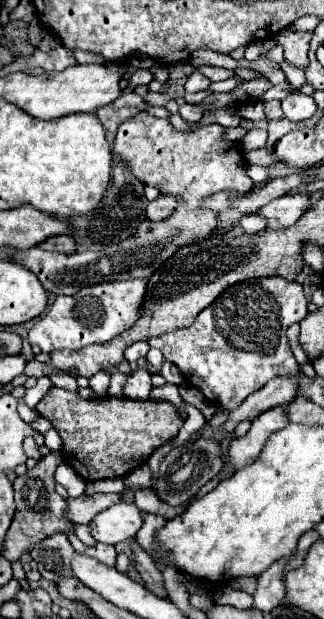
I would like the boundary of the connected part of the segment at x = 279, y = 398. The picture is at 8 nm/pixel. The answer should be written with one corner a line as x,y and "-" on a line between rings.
275,377
275,379
271,379
267,385
263,385
263,389
259,389
251,397
247,397
243,405
239,405
237,409
233,409
229,413
225,429
229,433
233,433
233,429
237,427
239,421
245,421
245,419
253,421
259,413
263,413
275,405
287,405
289,401
295,399
297,389
299,389
297,377

